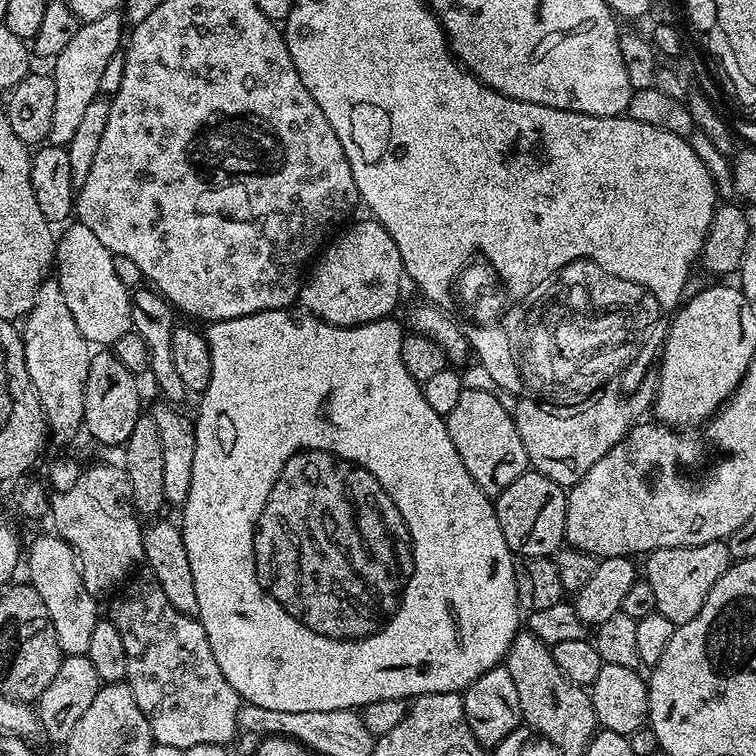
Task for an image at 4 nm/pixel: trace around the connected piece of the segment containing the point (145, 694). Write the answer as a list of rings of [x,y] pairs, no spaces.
[[[134,579],[123,585],[121,596],[116,594],[111,597],[112,605],[106,616],[114,622],[118,634],[122,634],[128,663],[126,682],[134,694],[134,702],[138,702],[138,710],[142,710],[142,714],[146,714],[146,722],[150,722],[153,741],[181,750],[207,744],[231,745],[231,740],[238,736],[238,714],[242,701],[234,686],[226,682],[226,674],[222,674],[218,662],[214,662],[214,650],[210,650],[206,630],[196,616],[187,616],[170,606],[170,598],[166,598],[156,579]]]

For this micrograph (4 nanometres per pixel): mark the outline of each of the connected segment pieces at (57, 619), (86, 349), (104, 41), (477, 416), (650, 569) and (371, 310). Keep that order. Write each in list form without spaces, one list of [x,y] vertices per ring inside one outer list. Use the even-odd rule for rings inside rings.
[[[49,534],[40,536],[26,548],[26,568],[31,586],[38,590],[38,598],[46,602],[50,622],[54,622],[54,634],[58,634],[58,646],[64,656],[87,656],[90,650],[90,637],[98,619],[97,597],[90,595],[83,585],[80,564],[75,550],[62,537]]]
[[[46,278],[40,284],[34,306],[24,318],[22,335],[27,373],[43,406],[45,423],[53,437],[68,440],[83,425],[86,375],[92,348],[78,329],[58,280]]]
[[[119,11],[102,14],[102,18],[85,20],[81,23],[78,34],[67,46],[62,54],[54,57],[50,75],[54,82],[54,119],[50,126],[47,143],[67,146],[70,138],[74,138],[76,129],[84,116],[85,111],[100,96],[102,74],[110,58],[121,51],[126,40],[126,20]],[[125,28],[125,32],[124,32]]]
[[[464,386],[455,403],[454,410],[446,417],[450,442],[454,442],[454,450],[458,450],[458,458],[462,458],[462,466],[470,473],[470,478],[490,498],[499,496],[514,478],[529,471],[530,465],[526,446],[522,446],[522,438],[518,434],[516,417],[495,396],[495,391],[487,392],[484,388]]]
[[[723,540],[706,542],[702,546],[659,548],[647,553],[645,560],[648,561],[642,564],[642,576],[654,590],[656,611],[662,614],[662,618],[670,618],[670,622],[677,626],[690,622],[690,618],[698,615],[702,602],[706,602],[710,590],[714,590],[714,582],[718,582],[718,578],[722,578],[733,563],[727,543]]]
[[[367,219],[353,228],[345,227],[319,253],[316,269],[315,264],[311,269],[312,277],[310,272],[300,289],[299,303],[328,324],[349,328],[382,320],[395,313],[392,311],[400,300],[400,280],[403,281],[405,275],[398,246],[394,246],[394,238],[390,238],[376,219]]]

